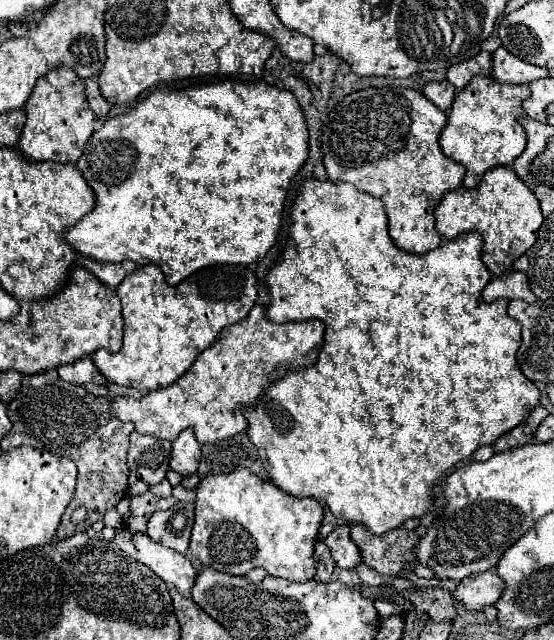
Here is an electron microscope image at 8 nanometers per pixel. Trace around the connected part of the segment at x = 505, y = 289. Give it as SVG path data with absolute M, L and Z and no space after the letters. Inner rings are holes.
M505 272L497 278L493 278L485 288L483 288L483 300L493 302L497 298L507 298L507 300L525 300L525 302L537 302L533 292L529 290L527 276L523 272Z

